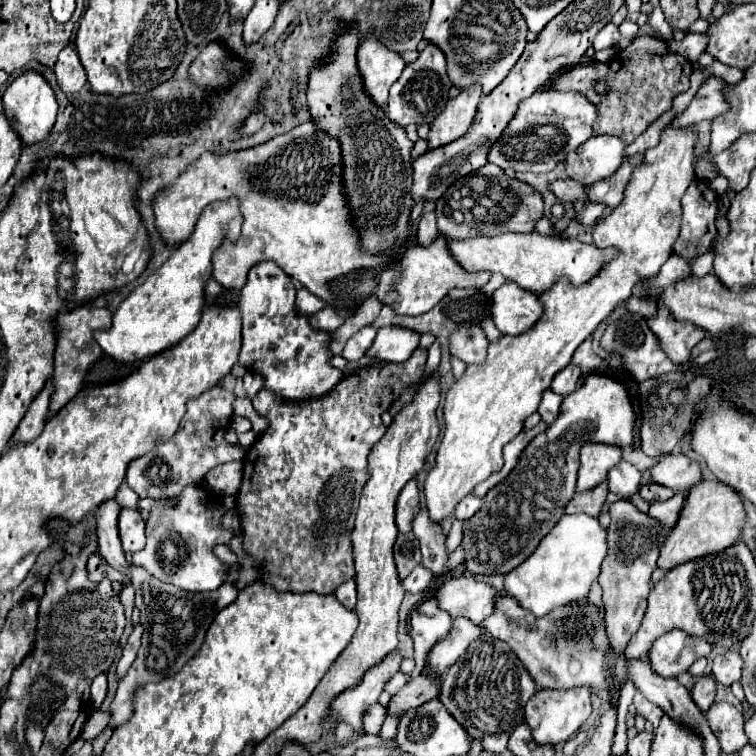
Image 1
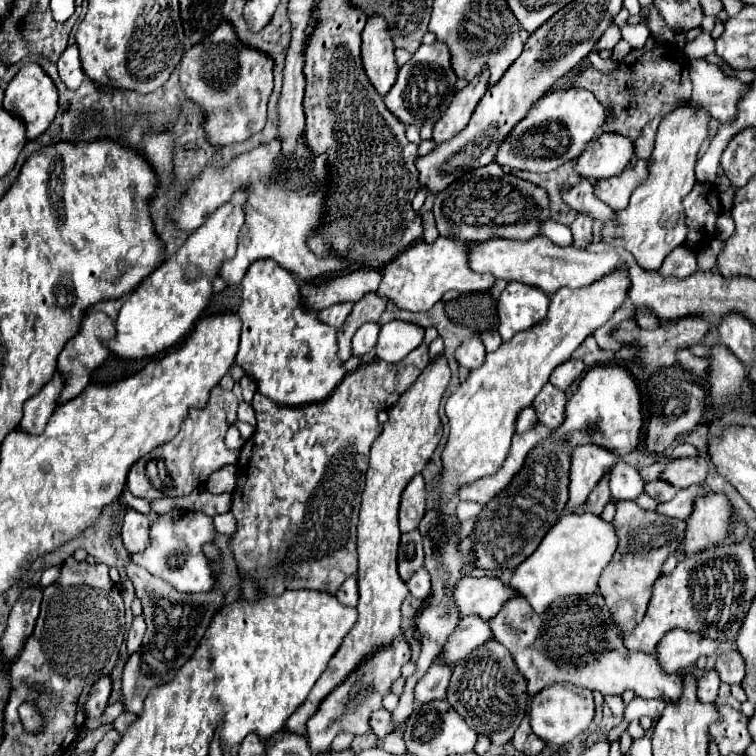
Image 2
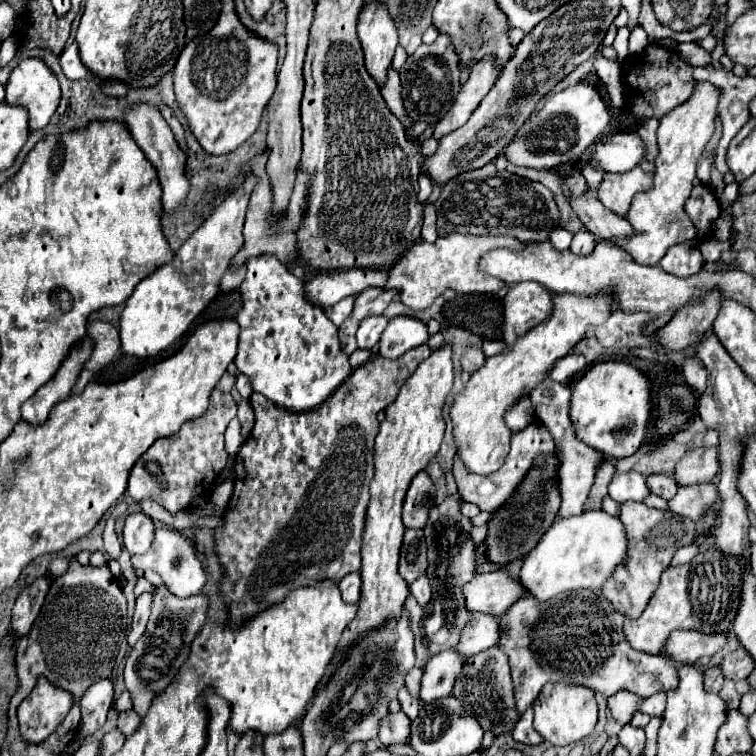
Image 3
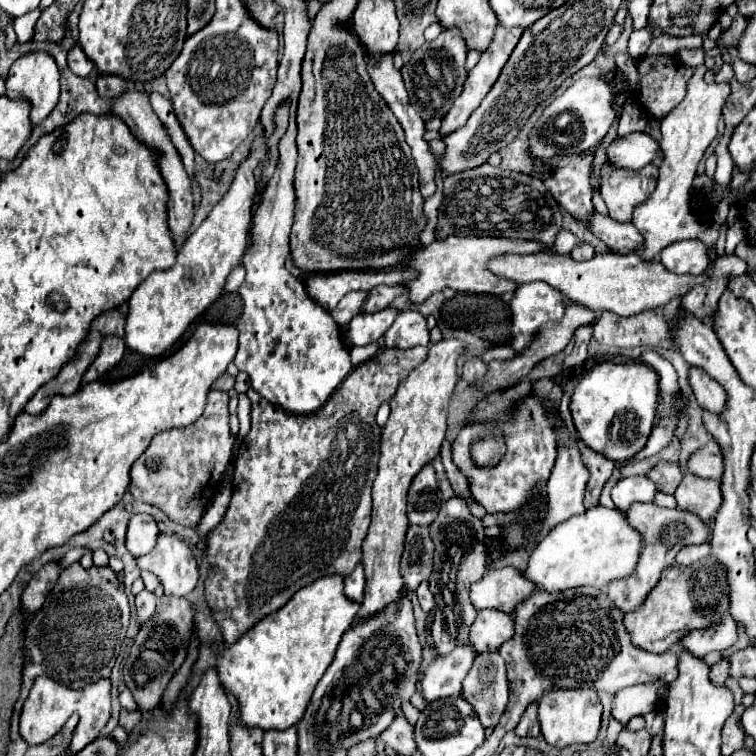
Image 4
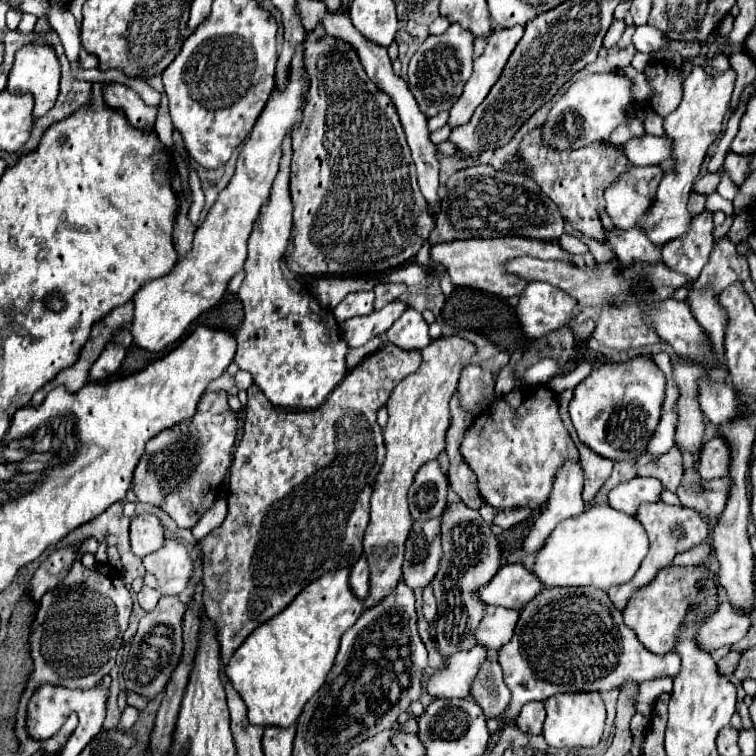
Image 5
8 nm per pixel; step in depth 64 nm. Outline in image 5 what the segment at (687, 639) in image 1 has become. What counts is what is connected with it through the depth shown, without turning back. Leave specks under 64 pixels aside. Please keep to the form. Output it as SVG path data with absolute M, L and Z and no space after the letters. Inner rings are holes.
M722 602L720 610L710 616L696 632L696 646L700 646L700 650L704 652L712 652L722 646L732 646L746 636L750 624L752 618L748 614L740 614L732 610L728 602Z

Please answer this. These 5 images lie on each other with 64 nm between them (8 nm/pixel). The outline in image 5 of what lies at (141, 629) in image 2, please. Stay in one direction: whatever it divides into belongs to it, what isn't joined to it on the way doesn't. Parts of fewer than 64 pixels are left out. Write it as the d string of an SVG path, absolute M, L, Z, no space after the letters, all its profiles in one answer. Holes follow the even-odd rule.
M142 586L142 590L138 592L136 598L138 598L138 604L142 606L142 610L144 610L144 612L150 612L150 610L156 608L161 594L160 592L156 592L156 590L152 590L152 588L148 588L148 586Z

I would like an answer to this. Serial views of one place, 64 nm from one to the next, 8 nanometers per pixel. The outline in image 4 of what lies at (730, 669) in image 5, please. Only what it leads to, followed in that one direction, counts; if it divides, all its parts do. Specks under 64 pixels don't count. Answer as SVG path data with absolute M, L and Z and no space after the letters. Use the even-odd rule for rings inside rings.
M724 658L710 666L710 682L716 686L722 686L726 678L728 678L728 660Z

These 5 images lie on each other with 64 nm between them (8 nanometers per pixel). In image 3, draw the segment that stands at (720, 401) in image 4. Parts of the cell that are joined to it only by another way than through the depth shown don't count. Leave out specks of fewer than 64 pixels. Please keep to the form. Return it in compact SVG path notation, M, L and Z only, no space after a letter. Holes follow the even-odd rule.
M688 356L684 360L682 372L684 372L684 378L686 378L688 386L694 388L696 394L704 394L704 390L706 390L706 368L704 368L702 360L694 358L694 356Z

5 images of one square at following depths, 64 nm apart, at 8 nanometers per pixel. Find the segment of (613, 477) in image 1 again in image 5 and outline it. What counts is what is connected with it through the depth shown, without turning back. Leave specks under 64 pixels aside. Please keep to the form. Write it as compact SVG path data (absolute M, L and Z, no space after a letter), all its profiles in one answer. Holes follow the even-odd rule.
M636 476L636 478L612 488L608 492L608 498L610 498L612 508L626 512L626 514L634 514L640 504L658 502L662 490L664 488L660 486L660 482L656 482L656 478Z

